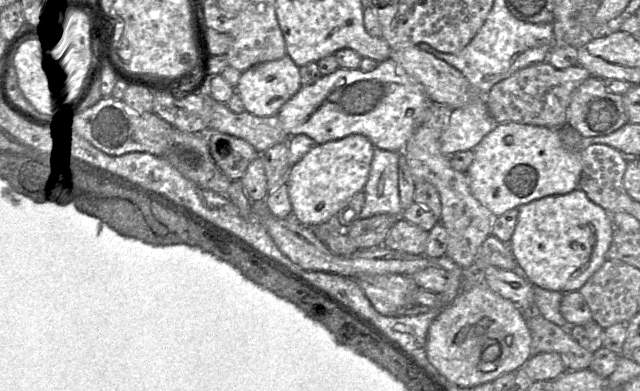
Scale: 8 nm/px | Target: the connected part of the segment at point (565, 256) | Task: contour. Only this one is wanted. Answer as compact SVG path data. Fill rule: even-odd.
M577 188L564 195L550 195L521 205L509 246L517 264L524 271L525 278L532 285L566 294L578 291L606 261L613 232L612 215Z

